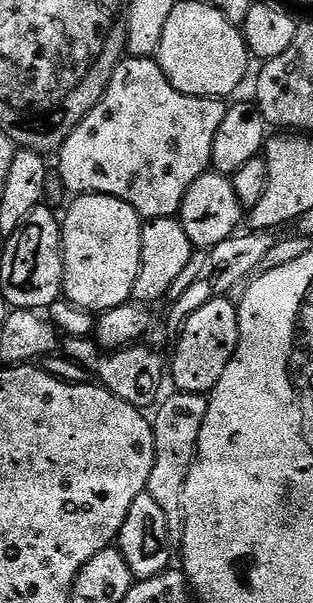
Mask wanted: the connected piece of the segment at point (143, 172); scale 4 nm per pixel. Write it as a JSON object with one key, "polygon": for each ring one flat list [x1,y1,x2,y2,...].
{"polygon":[[121,59,98,106,58,149,60,180,72,194,101,192,103,196,116,196,134,206,144,218,175,217,192,183,212,168,214,134,218,134,228,109,229,105,220,98,182,94,165,78,155,59]]}

